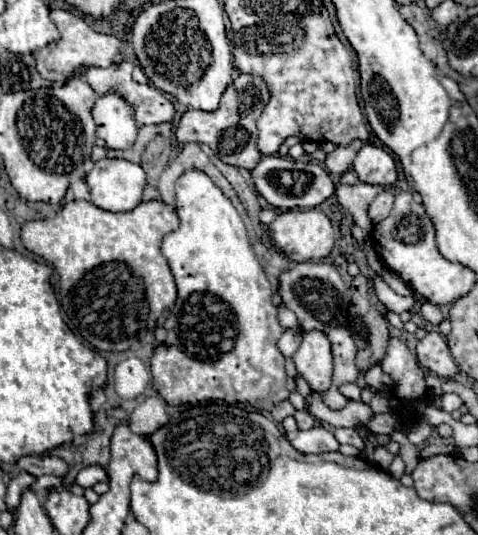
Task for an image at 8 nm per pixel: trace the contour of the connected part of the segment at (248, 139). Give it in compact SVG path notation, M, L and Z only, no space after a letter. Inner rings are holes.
M239 75L233 85L227 87L227 91L223 93L221 105L217 111L207 113L207 111L195 111L189 109L179 125L177 125L177 141L179 143L205 143L211 147L211 151L227 165L235 165L235 167L245 167L245 169L253 169L259 159L261 153L257 149L257 117L261 115L261 111L265 109L269 101L269 91L267 85L261 77L251 77L251 75Z

